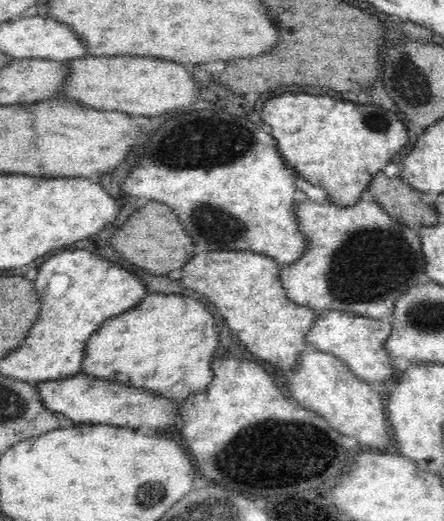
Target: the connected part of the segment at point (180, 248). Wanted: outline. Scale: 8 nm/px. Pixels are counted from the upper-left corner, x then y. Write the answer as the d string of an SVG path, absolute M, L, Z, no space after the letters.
M146 204L136 216L132 216L124 228L112 238L116 252L130 260L130 264L142 266L144 270L162 276L184 268L194 258L194 240L180 224L178 216L166 204Z

